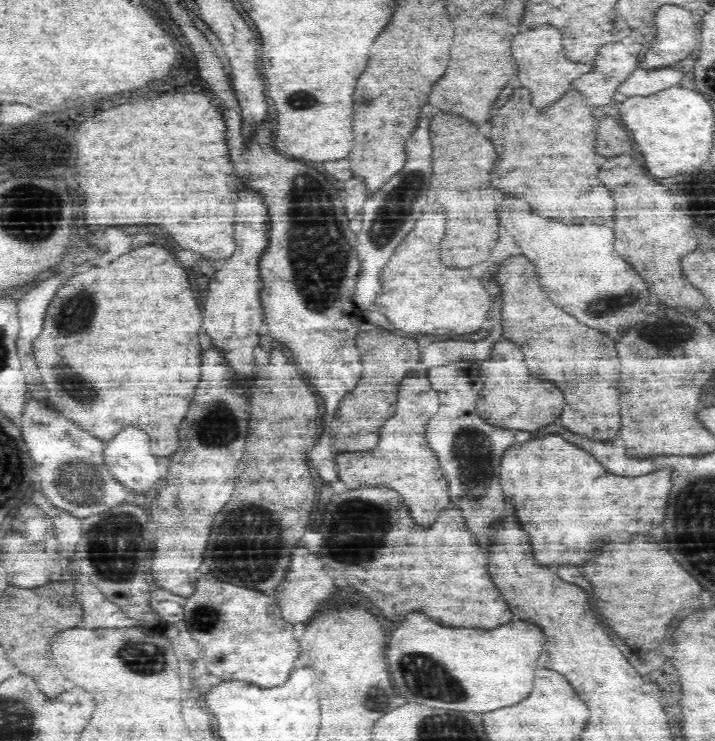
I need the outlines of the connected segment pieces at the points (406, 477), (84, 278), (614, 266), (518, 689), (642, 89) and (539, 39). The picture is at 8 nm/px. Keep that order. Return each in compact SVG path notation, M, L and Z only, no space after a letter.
M408 376L400 380L396 387L396 412L384 420L376 448L367 448L368 452L356 451L335 456L340 480L348 484L348 488L386 484L404 496L416 524L436 522L438 512L452 502L444 470L426 442L426 426L440 408L440 395L432 390L426 378Z
M148 244L148 246L142 246L142 248L134 248L134 252L126 252L126 254L118 256L106 268L98 268L98 266L92 266L90 270L78 268L78 272L76 271L76 274L60 287L52 302L50 302L44 318L43 330L33 345L34 352L36 352L34 360L38 360L37 366L40 366L40 370L42 370L40 372L42 380L46 380L44 384L50 392L48 394L50 402L47 403L72 422L76 422L82 430L86 430L96 438L108 438L108 436L112 436L112 432L116 432L116 428L120 428L120 424L134 422L134 424L140 424L152 436L152 452L156 452L158 456L176 452L178 442L180 442L180 438L178 438L180 422L188 412L190 398L194 398L196 386L200 384L200 368L202 368L200 366L202 364L200 344L198 344L200 328L202 328L202 310L200 310L200 306L194 298L194 290L192 290L192 284L190 284L190 274L186 270L186 266L182 262L178 262L162 246Z
M500 212L500 220L504 222L504 226L508 228L508 232L512 236L516 236L516 244L522 248L522 254L528 258L533 264L533 269L538 275L539 283L543 291L556 300L556 304L560 304L562 308L568 308L568 312L572 312L574 316L580 316L580 320L584 320L586 324L592 324L592 328L626 328L628 324L632 324L634 316L640 312L642 306L648 304L648 288L646 288L646 282L644 278L632 268L632 264L628 264L620 254L616 254L614 250L614 232L612 228L604 226L604 224L596 224L596 222L590 222L590 224L566 224L566 222L558 222L556 218L546 218L546 216L540 216L536 212Z
M412 612L392 632L388 664L400 694L410 702L440 710L488 712L528 696L544 644L544 632L534 621L514 620L492 630L450 628Z
M640 66L633 68L617 86L617 92L624 96L631 97L660 92L672 84L678 84L682 80L682 72L664 66L656 70L645 69Z
M546 22L536 28L528 28L526 32L518 32L510 40L510 50L518 62L518 76L522 80L522 86L530 88L534 94L532 104L546 106L550 102L556 102L568 89L572 89L572 80L585 72L593 69L595 61L573 61L569 59L563 50L562 32L554 24Z

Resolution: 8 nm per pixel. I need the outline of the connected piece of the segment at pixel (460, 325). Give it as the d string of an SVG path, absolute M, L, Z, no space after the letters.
M422 214L414 228L404 236L398 248L389 256L377 272L379 291L373 296L373 308L384 314L395 326L396 330L406 333L424 333L434 335L466 334L479 330L480 322L486 321L486 314L496 309L496 300L486 290L485 279L472 278L468 268L450 268L436 252L436 246L430 246L430 232L444 230L446 218L442 214Z

